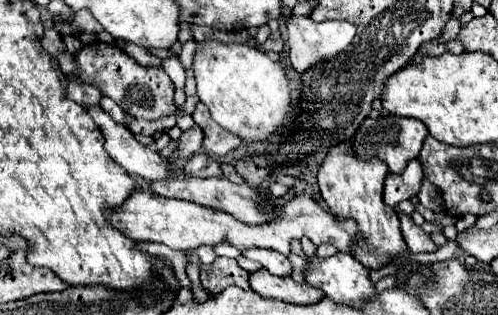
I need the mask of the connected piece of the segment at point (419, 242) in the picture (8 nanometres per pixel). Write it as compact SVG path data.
M395 207L395 213L397 213L399 221L401 221L401 233L403 233L403 239L405 239L407 247L409 247L409 251L413 251L413 253L437 251L437 247L435 247L435 243L431 241L431 237L429 237L419 225L413 223L411 215L401 213L399 207Z

